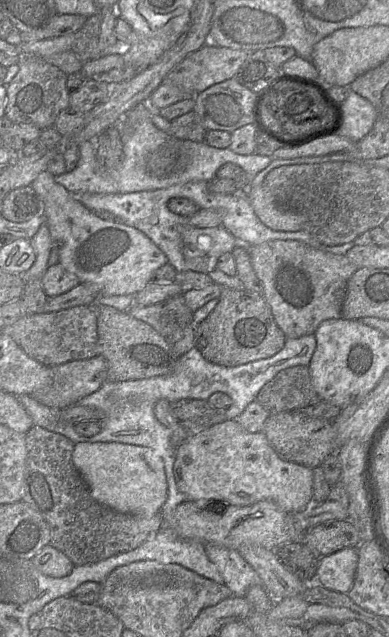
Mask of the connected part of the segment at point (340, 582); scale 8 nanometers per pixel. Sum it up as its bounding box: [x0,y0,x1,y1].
[315,548,357,594]

